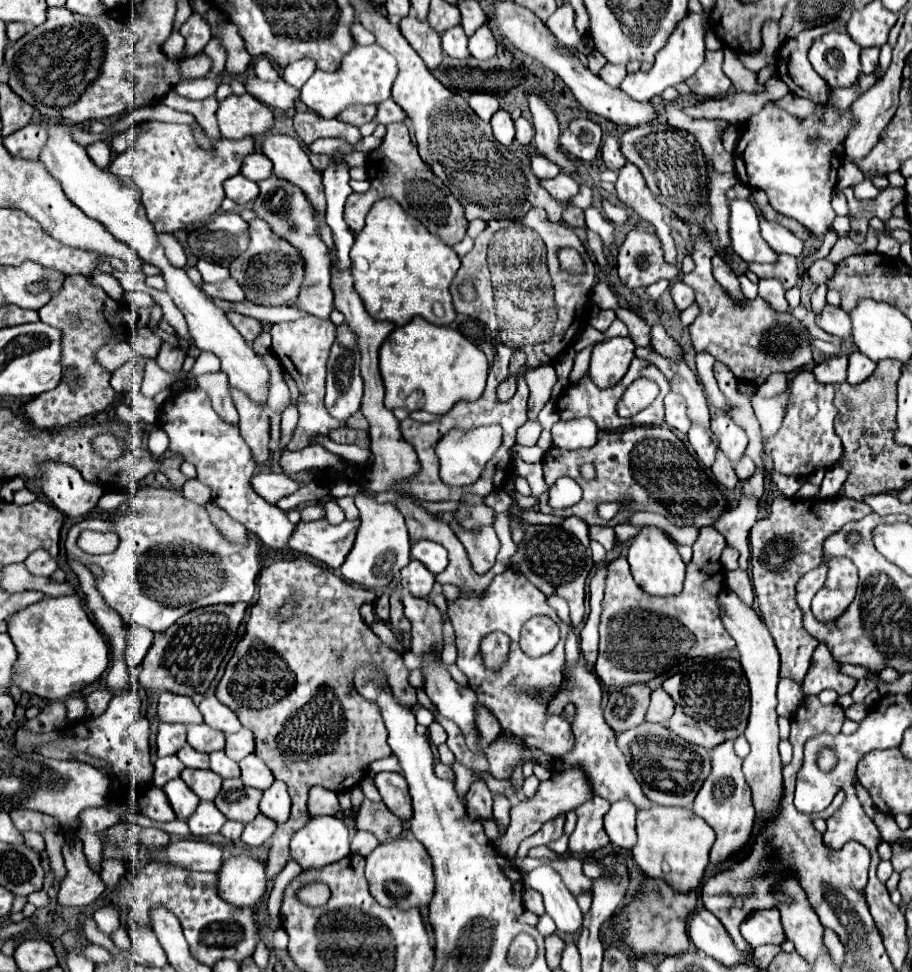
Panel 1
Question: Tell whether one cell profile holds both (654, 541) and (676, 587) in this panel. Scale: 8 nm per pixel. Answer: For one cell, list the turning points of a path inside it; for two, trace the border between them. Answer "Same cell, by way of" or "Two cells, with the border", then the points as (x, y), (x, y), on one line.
Same cell, by way of (665, 564)

